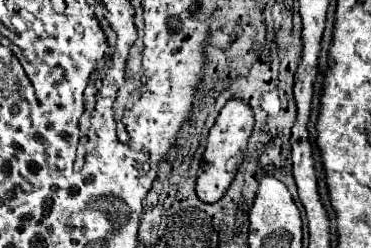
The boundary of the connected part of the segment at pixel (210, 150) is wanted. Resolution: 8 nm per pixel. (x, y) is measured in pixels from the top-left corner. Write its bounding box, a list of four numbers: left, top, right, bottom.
[195,99,253,203]

